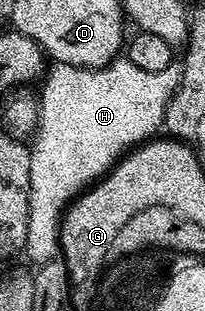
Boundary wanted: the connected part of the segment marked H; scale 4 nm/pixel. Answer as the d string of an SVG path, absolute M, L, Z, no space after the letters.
M118 57L106 67L90 69L87 67L72 67L66 63L59 63L48 68L44 76L43 84L45 88L41 91L41 111L37 120L37 130L35 138L31 143L29 156L31 157L31 189L29 190L29 220L27 221L27 237L25 238L24 254L29 254L29 259L33 265L40 265L58 258L59 255L59 228L65 213L65 208L98 179L109 174L114 163L122 158L130 149L152 140L154 136L162 130L165 122L165 110L171 101L171 97L177 91L177 86L181 83L181 69L176 62L167 65L167 69L159 69L159 73L147 73L147 69L139 69L128 57Z

